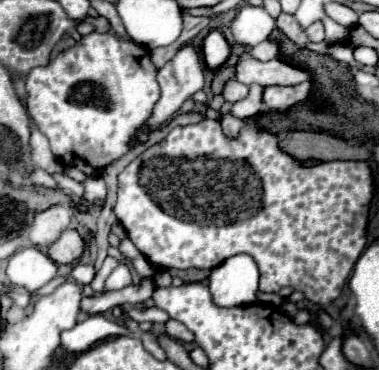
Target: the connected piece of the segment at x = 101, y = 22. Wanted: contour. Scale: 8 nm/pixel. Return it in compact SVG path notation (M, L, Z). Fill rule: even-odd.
M86 16L84 22L90 22L94 26L94 30L98 30L98 32L110 32L112 30L110 22L104 16Z

